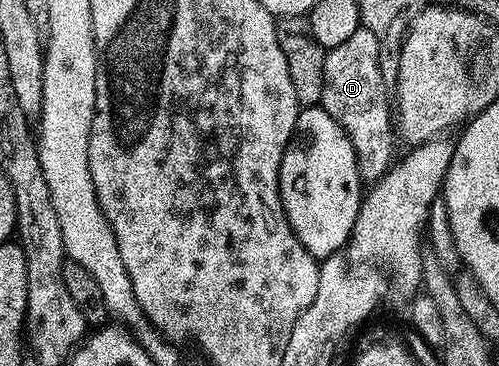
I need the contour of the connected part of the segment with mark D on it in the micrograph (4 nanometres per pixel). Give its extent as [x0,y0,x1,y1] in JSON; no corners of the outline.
[322,27,396,185]

